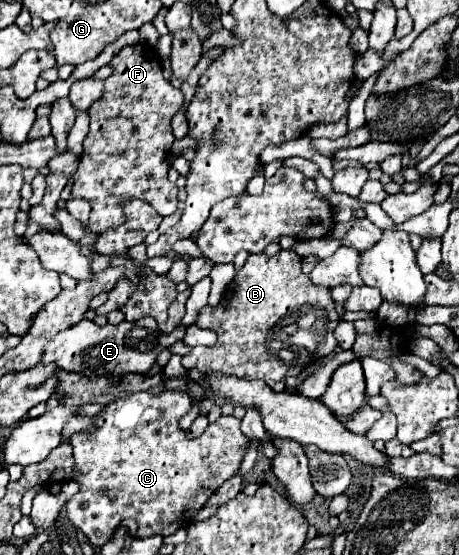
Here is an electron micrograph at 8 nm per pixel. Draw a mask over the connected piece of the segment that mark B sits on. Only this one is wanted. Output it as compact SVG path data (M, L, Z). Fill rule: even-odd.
M280 250L276 256L268 254L250 254L244 268L234 276L228 284L220 306L210 308L204 306L198 314L198 326L210 328L218 334L218 342L212 348L196 346L182 358L184 366L196 366L200 372L222 372L228 376L238 376L244 380L264 380L274 392L284 390L284 380L288 376L298 376L310 362L316 358L326 358L338 346L334 338L334 328L340 322L336 314L336 304L328 288L312 284L310 276L302 272L302 258L296 252Z

